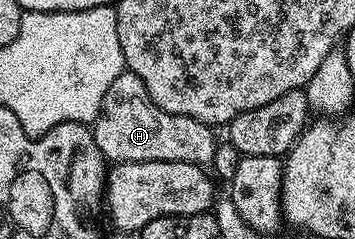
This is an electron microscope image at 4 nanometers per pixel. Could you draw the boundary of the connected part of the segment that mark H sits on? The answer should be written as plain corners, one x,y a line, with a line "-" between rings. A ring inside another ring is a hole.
127,71
120,73
114,83
110,83
110,91
102,99
100,114
91,126
94,139
98,143
98,151
102,151
105,159
112,163
126,161
181,161
194,163
204,167
214,159
218,138
215,137
213,126
202,123
198,119
190,119
186,115
174,115
170,111
162,111
154,99
146,91
142,79

